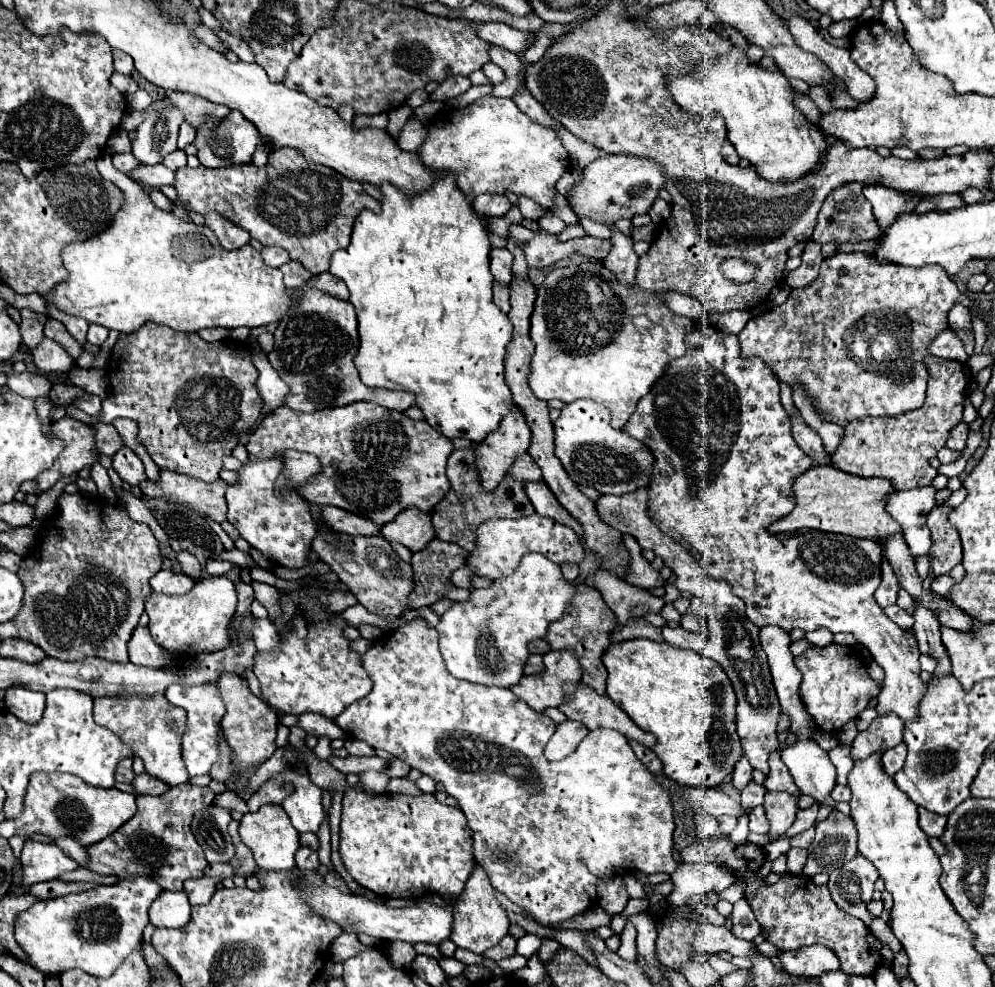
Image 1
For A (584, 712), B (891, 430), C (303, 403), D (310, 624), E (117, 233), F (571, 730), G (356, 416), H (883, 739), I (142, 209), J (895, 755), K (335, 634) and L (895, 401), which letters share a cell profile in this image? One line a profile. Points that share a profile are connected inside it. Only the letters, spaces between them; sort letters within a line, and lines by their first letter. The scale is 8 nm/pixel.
A
B
C
D K
E I
F
G
H
J
L

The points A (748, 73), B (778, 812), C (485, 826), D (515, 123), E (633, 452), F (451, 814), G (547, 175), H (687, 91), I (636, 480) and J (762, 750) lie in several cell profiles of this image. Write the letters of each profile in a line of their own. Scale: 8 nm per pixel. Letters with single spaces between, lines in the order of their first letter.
A H
B
C
D G
E I
F
J

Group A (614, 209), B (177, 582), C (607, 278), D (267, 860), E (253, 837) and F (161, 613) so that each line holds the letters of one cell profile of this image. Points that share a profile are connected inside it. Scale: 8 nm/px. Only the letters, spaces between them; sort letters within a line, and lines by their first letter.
A
B
C
D E
F

